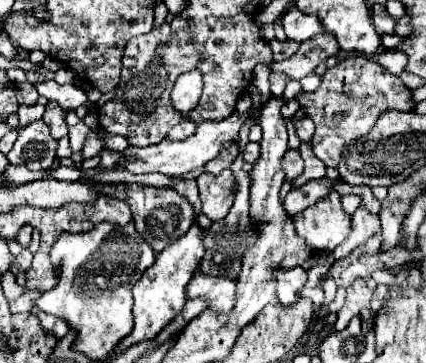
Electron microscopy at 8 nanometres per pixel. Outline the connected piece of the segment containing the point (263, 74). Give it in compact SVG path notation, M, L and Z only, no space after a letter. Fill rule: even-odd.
M257 65L255 73L253 73L253 83L257 85L259 93L261 93L261 105L267 103L271 99L271 91L269 91L269 67L267 65Z

